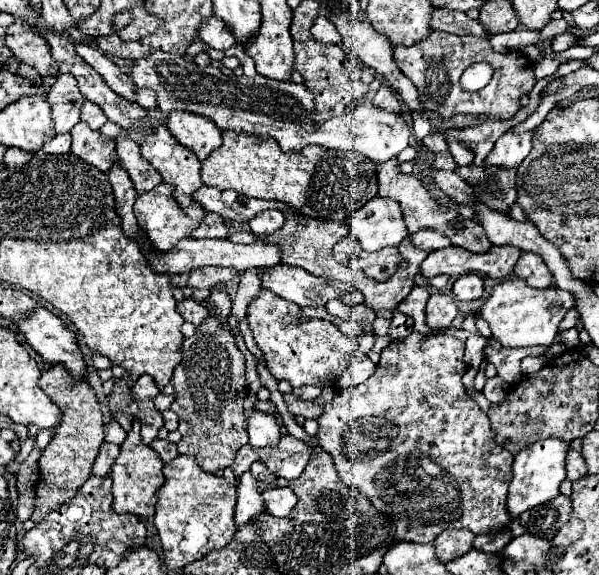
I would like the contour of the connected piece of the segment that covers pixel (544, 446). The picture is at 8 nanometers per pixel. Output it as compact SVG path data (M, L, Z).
M547 438L539 440L533 446L527 446L515 456L513 462L513 480L509 484L509 498L507 498L507 510L511 516L519 516L525 510L531 510L537 504L543 504L555 496L559 496L559 486L567 478L565 462L567 452L571 450L571 440L563 438Z

